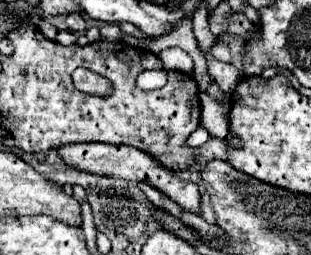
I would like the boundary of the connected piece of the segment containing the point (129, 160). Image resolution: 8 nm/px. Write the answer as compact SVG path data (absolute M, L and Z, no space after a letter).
M84 142L84 144L60 146L60 148L56 148L56 152L66 162L66 166L70 166L70 168L76 168L76 170L82 170L82 172L90 172L90 174L100 174L100 176L124 178L124 180L134 182L134 184L138 184L138 182L150 184L156 190L160 190L162 194L166 194L170 200L180 204L180 208L184 208L186 212L200 214L200 190L198 190L198 184L178 178L176 172L164 168L152 156L144 154L142 150L138 150L134 146L114 146L114 144L102 144L102 142Z

